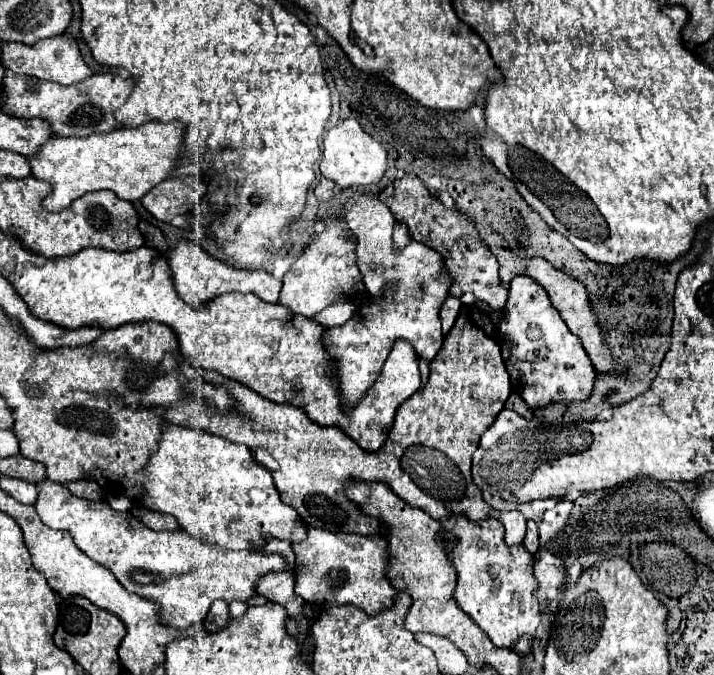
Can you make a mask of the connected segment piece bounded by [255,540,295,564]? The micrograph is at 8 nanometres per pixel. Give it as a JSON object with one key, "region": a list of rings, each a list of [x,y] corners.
{"region":[[[271,540],[271,542],[267,542],[267,546],[263,546],[263,548],[255,548],[255,550],[265,552],[265,554],[269,554],[269,552],[277,552],[277,554],[283,554],[283,556],[289,560],[289,564],[295,562],[295,554],[293,554],[291,544],[289,544],[289,542],[283,542],[283,540]]]}

